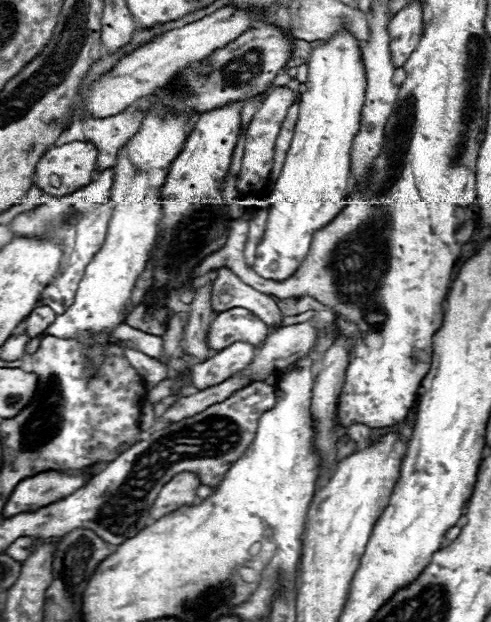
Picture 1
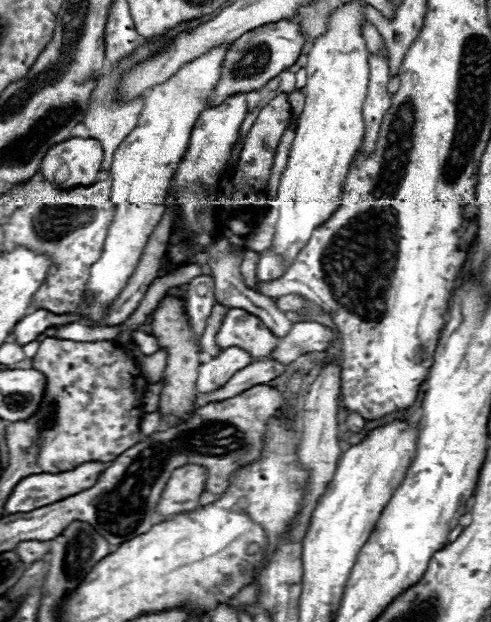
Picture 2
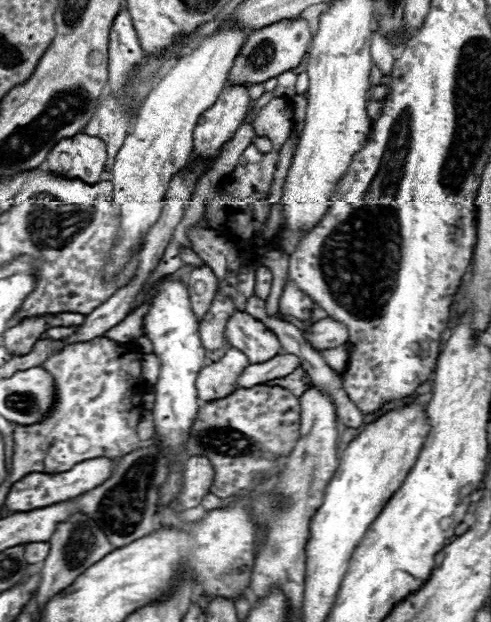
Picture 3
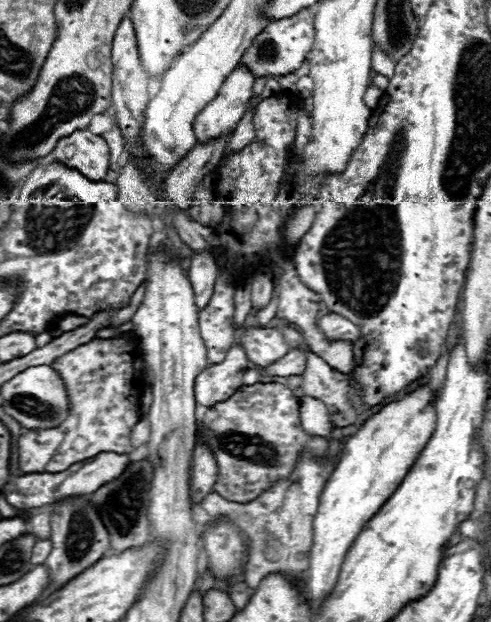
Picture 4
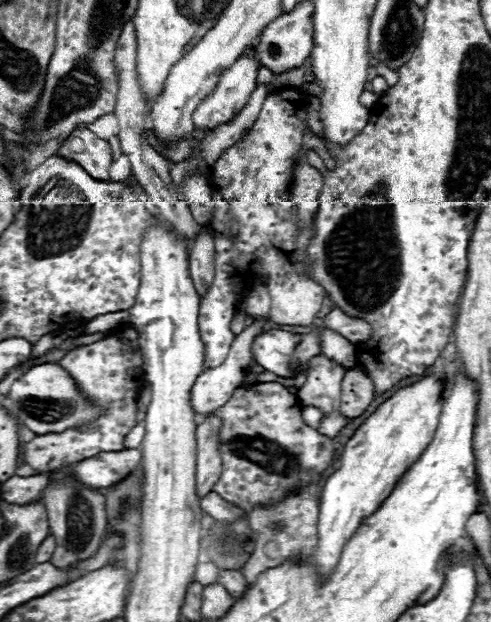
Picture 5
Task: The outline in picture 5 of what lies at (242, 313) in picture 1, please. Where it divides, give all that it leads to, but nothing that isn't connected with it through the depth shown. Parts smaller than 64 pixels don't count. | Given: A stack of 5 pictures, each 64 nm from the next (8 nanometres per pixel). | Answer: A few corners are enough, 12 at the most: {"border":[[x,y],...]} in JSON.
{"border":[[270,330],[254,340],[256,362],[294,378],[290,362],[300,334]]}

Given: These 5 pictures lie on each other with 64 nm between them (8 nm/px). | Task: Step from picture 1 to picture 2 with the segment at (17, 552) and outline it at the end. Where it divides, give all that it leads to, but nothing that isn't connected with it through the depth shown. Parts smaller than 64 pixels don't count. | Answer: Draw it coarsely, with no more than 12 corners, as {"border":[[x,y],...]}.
{"border":[[20,542],[14,550],[32,564],[48,554],[50,542]]}

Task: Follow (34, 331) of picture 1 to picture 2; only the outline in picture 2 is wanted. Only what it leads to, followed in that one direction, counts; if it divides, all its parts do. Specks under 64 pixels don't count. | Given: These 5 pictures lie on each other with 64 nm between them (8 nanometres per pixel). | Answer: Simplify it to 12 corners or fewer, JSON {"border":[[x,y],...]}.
{"border":[[36,310],[10,332],[20,346],[52,328],[78,322],[78,314]]}

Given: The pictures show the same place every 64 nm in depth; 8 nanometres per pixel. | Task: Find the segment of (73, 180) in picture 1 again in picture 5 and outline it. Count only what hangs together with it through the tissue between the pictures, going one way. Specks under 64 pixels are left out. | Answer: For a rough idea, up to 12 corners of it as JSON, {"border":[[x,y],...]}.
{"border":[[74,130],[58,156],[96,180],[110,180],[112,148],[90,130]]}

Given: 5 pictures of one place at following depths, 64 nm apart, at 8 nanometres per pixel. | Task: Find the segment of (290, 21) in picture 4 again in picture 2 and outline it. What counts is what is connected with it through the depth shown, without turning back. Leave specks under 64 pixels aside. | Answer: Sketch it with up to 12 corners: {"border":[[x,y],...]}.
{"border":[[290,20],[240,36],[210,106],[266,86],[296,64],[306,36]]}

